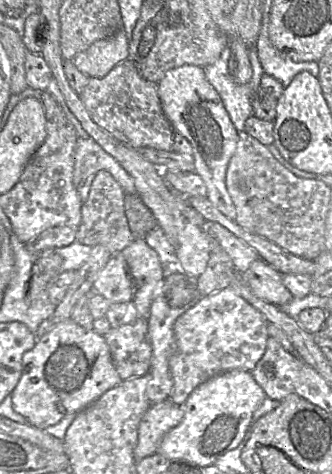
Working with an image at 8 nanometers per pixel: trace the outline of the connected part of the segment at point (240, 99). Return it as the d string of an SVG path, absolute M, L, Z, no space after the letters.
M253 44L249 50L249 59L254 75L246 84L237 83L228 71L230 54L227 47L216 62L203 67L203 70L206 79L218 92L232 123L240 132L244 130L246 120L253 115L252 94L259 87L260 79L265 73Z

